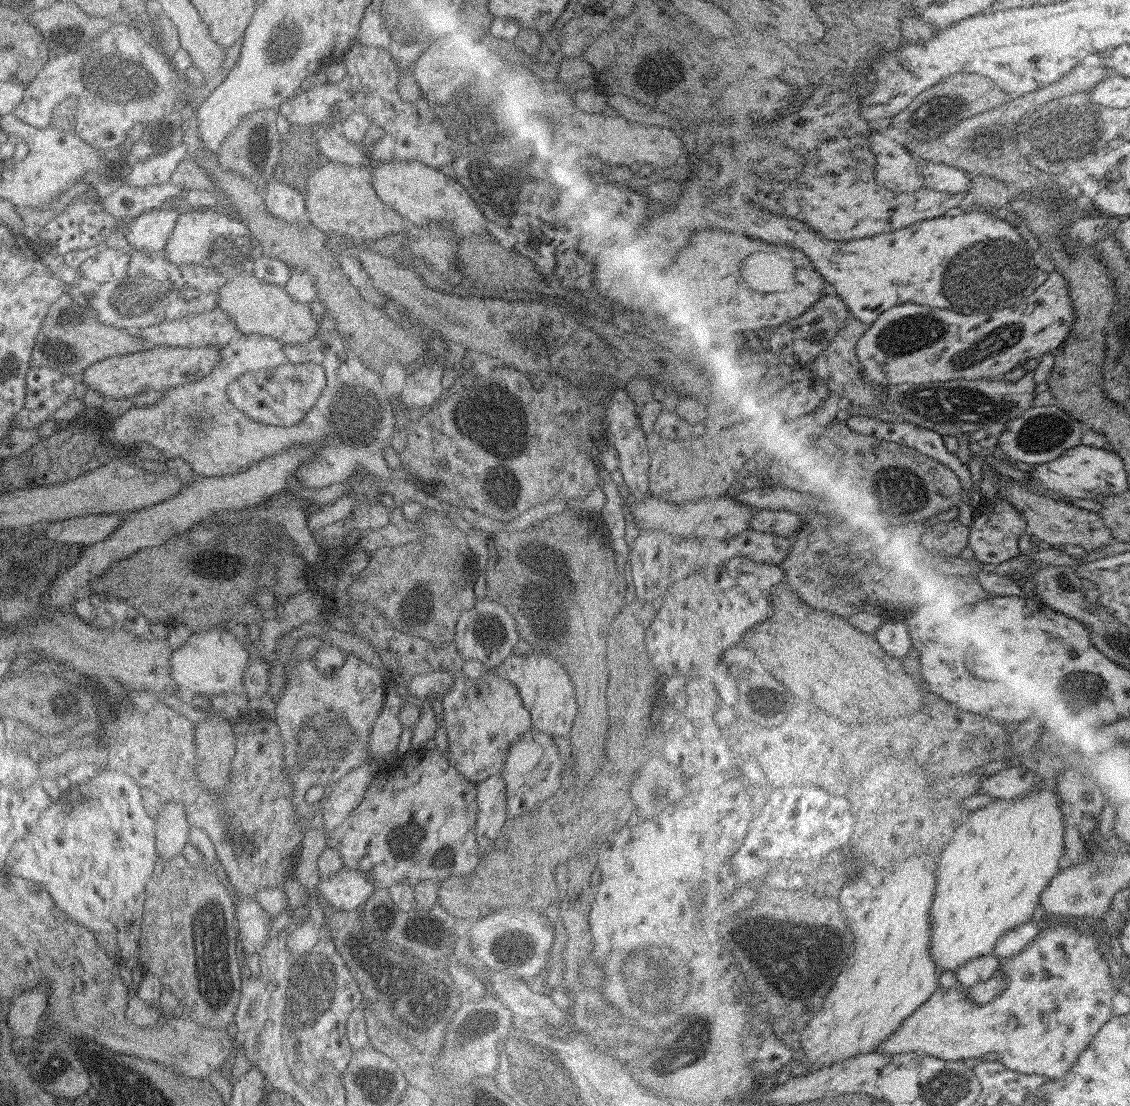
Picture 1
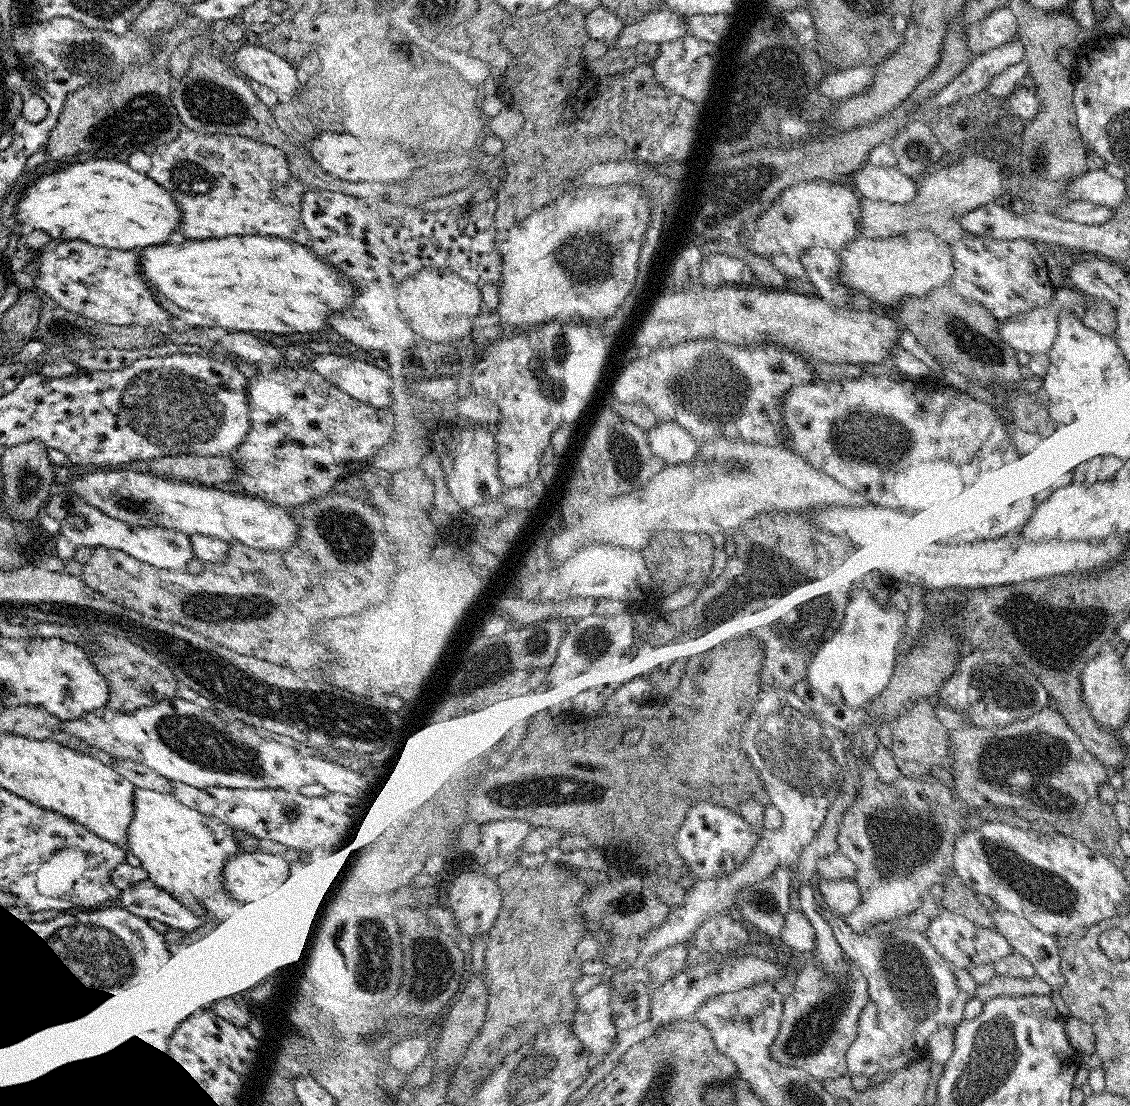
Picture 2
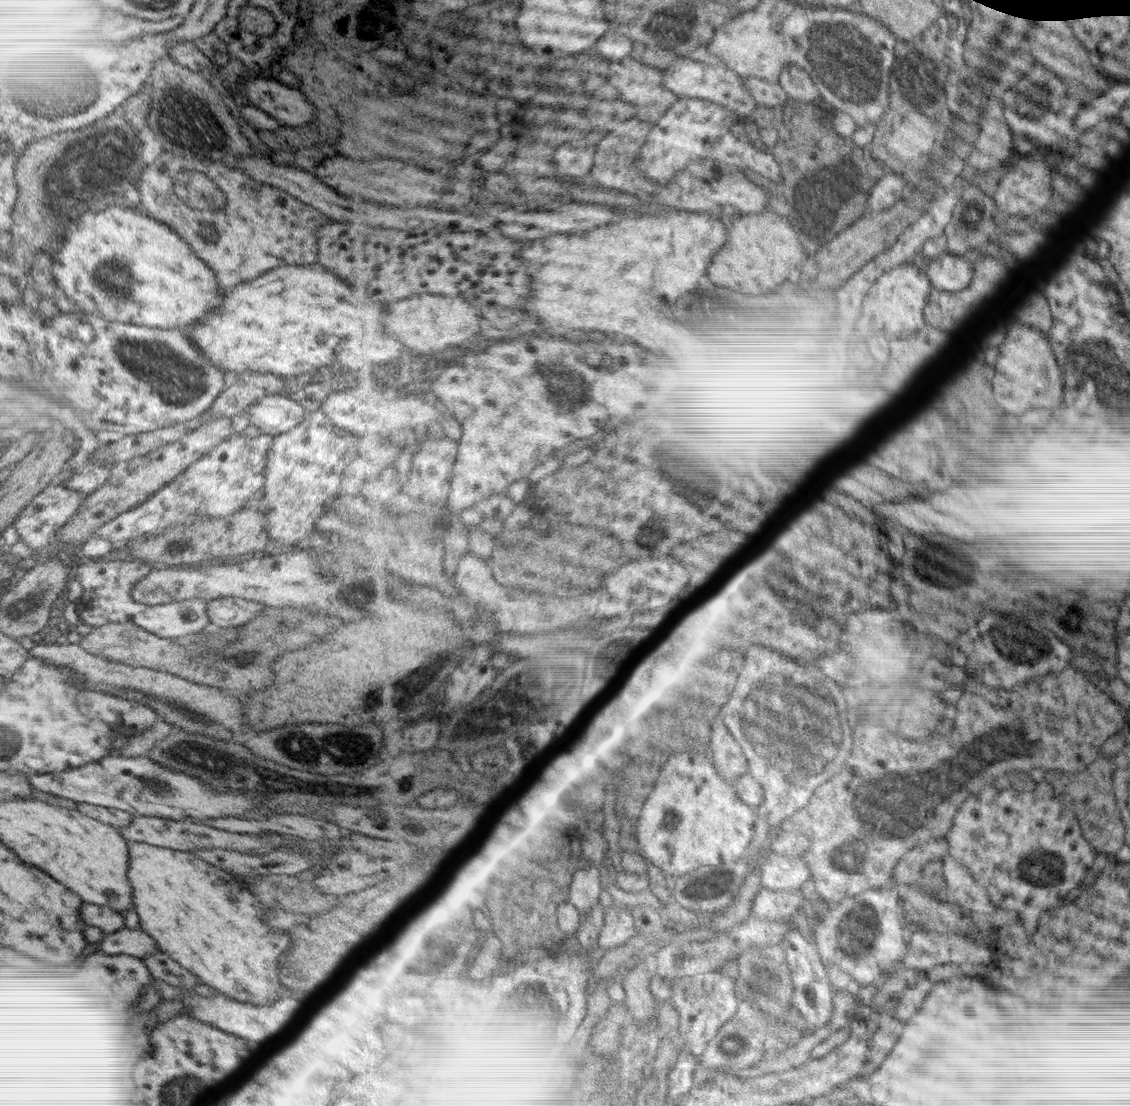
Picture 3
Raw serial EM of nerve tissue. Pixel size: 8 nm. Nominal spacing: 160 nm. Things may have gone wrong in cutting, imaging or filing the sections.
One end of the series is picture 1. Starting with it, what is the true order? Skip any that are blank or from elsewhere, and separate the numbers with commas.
1, 3, 2

